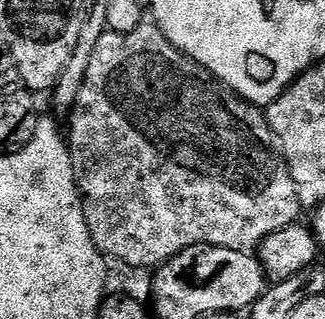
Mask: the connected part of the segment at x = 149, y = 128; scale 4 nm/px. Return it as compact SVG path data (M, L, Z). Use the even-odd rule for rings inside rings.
M143 22L142 26L131 32L109 29L103 31L100 41L96 41L96 49L92 53L80 97L74 103L70 117L68 146L70 158L74 161L78 190L82 196L82 208L88 221L88 233L103 255L111 260L119 259L130 267L157 269L184 249L196 245L216 245L224 249L253 252L262 244L264 237L299 222L298 214L303 214L298 186L286 163L286 156L280 150L278 139L266 119L265 110L222 86L222 82L214 78L213 73L204 70L195 59L189 59L183 51L176 49L176 45L172 45L172 41L168 41L168 37L164 37L164 33L153 22Z

